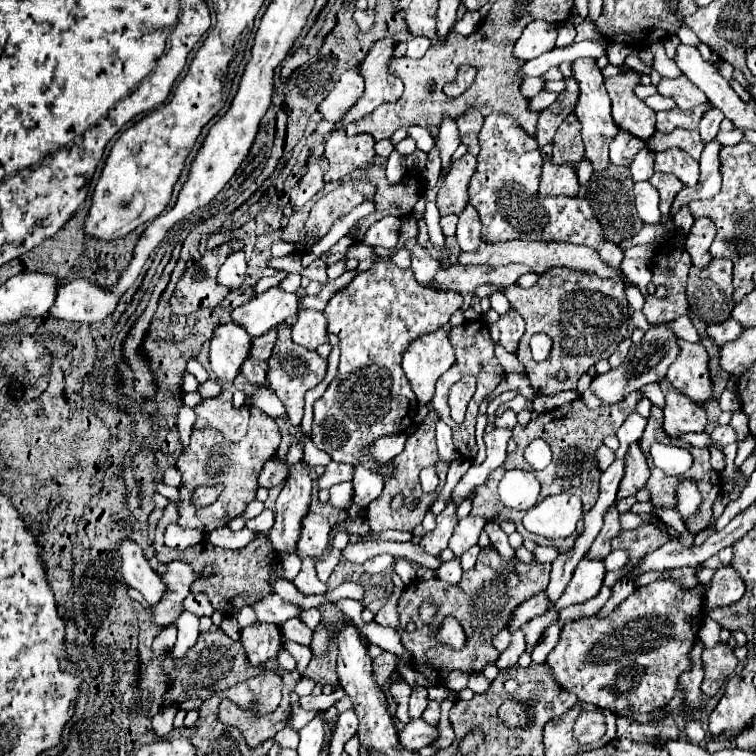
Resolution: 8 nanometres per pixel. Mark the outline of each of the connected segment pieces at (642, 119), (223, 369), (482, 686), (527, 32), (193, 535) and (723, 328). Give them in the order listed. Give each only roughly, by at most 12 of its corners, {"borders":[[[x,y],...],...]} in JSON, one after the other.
{"borders":[[[632,69],[604,81],[612,119],[630,135],[654,135],[656,111],[634,95]],[[236,323],[218,325],[210,365],[232,381],[250,353],[252,337]],[[482,672],[469,675],[468,687],[475,693],[485,692],[490,682]],[[532,21],[514,47],[518,59],[534,59],[556,47],[556,25]],[[169,525],[165,545],[184,550],[205,540],[198,529]],[[732,319],[708,325],[708,335],[716,345],[738,339],[742,323]]]}

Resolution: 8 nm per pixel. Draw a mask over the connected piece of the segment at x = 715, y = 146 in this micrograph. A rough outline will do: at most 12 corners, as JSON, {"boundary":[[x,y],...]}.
{"boundary":[[704,145],[700,181],[676,195],[670,217],[682,205],[710,199],[720,191],[722,145]]}

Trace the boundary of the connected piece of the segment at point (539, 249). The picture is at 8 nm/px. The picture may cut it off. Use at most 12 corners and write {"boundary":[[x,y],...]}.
{"boundary":[[542,241],[482,243],[460,253],[462,265],[522,263],[542,275],[552,267],[616,277],[590,247]]}

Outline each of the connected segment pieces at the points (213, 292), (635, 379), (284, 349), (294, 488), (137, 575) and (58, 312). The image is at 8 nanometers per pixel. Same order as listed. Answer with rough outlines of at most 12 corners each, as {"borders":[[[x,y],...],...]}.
{"borders":[[[242,241],[206,251],[170,299],[176,315],[216,307],[230,293],[216,273]],[[652,325],[626,361],[592,381],[604,405],[662,381],[676,361],[678,337]],[[278,325],[268,383],[292,425],[304,395],[326,377],[328,361],[294,345],[290,325]],[[296,463],[276,499],[268,533],[280,555],[296,551],[312,479]],[[122,541],[128,585],[150,605],[166,593],[166,583],[150,567],[134,541]],[[94,281],[58,289],[50,315],[98,323],[118,295]]]}

